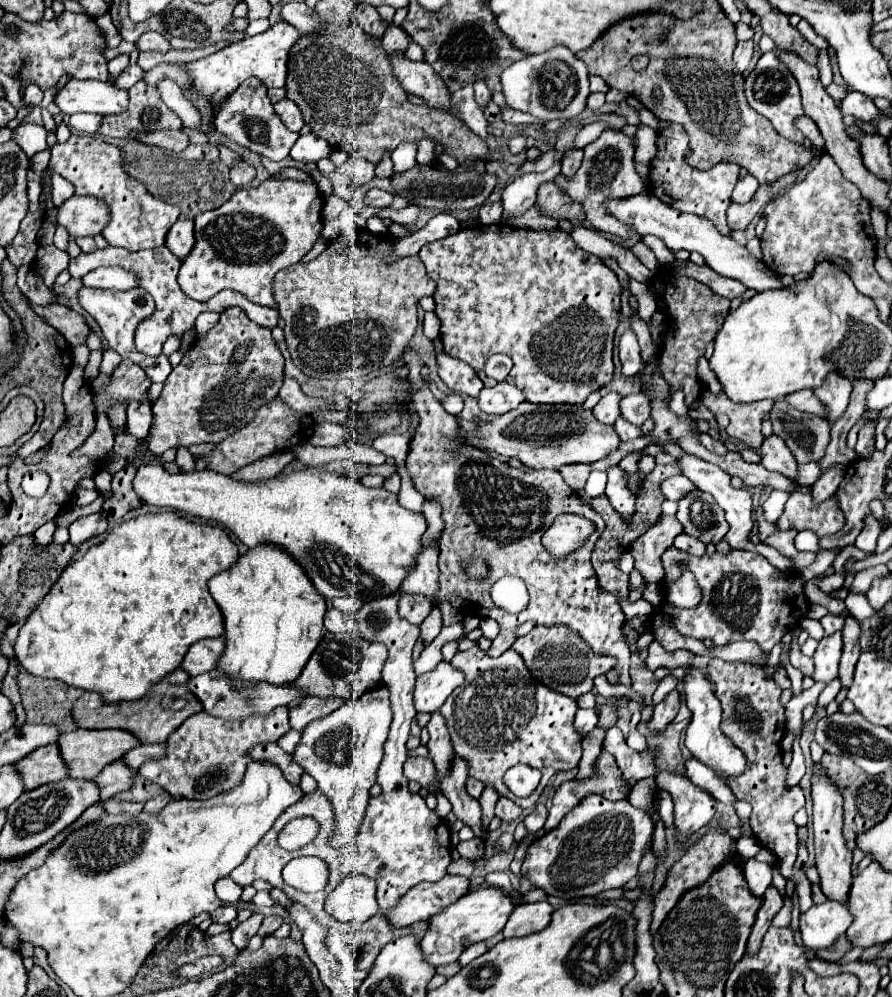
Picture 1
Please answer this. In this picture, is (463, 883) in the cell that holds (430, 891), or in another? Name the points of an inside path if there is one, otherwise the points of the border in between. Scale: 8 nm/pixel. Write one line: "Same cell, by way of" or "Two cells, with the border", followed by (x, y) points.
Same cell, by way of (446, 884)

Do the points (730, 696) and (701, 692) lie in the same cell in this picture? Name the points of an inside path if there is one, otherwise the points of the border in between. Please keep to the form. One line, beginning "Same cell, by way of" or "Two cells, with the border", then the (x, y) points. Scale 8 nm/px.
Two cells, with the border (705, 670), (708, 679), (714, 684), (715, 696), (717, 696), (722, 704), (720, 729), (724, 735)

